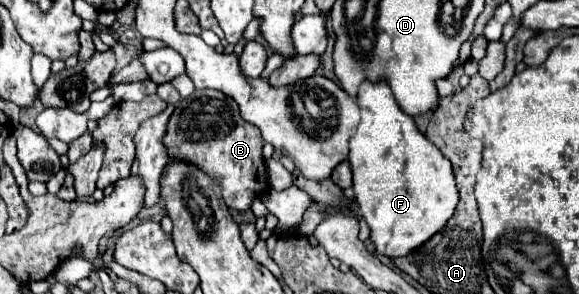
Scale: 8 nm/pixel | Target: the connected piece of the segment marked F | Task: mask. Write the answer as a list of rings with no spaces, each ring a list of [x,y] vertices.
[[[363,81],[357,105],[361,107],[361,123],[353,141],[349,141],[355,201],[371,229],[369,239],[375,245],[375,253],[389,259],[407,257],[453,217],[459,203],[455,175],[447,157],[425,139],[413,117],[401,113],[383,81]]]

